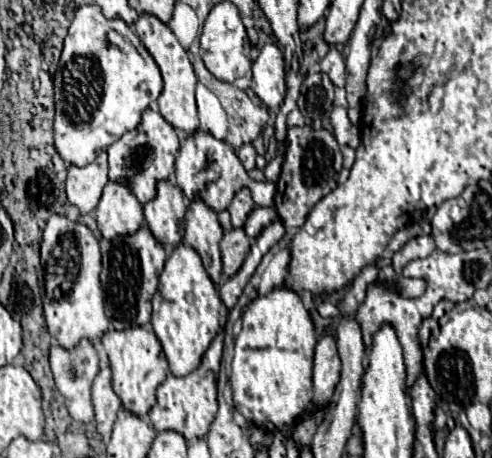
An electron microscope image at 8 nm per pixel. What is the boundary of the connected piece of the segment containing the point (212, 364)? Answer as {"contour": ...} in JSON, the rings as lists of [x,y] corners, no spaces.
{"contour":[[[220,331],[212,339],[210,347],[202,355],[202,361],[200,361],[198,369],[194,369],[186,377],[176,377],[176,375],[168,373],[166,381],[158,385],[158,389],[156,389],[156,405],[148,413],[148,419],[150,419],[150,423],[152,423],[152,427],[156,431],[172,429],[172,431],[182,433],[186,439],[190,439],[194,435],[206,437],[208,427],[214,421],[214,415],[218,411],[216,375],[218,375],[218,367],[220,367],[220,359],[222,359],[222,345],[224,345],[224,331]]]}

